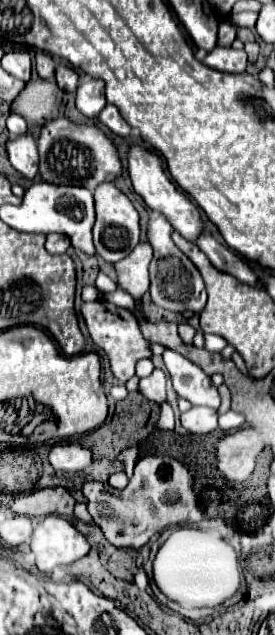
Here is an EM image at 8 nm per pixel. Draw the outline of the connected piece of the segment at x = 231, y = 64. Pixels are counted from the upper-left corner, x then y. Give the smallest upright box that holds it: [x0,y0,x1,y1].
[203,47,247,73]

